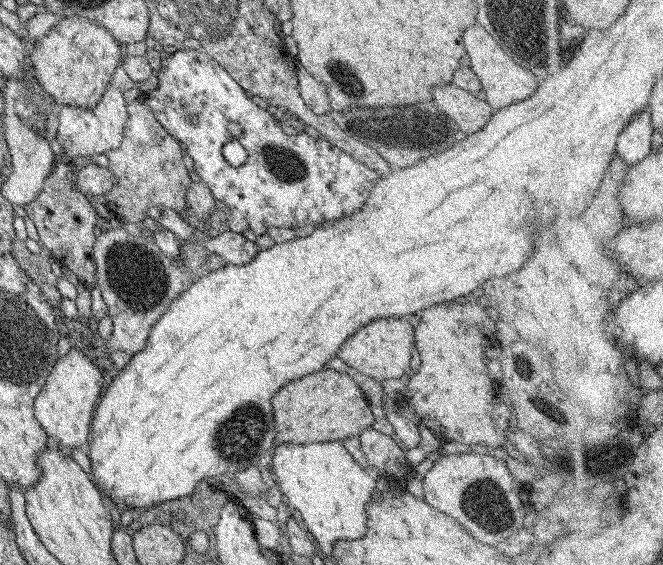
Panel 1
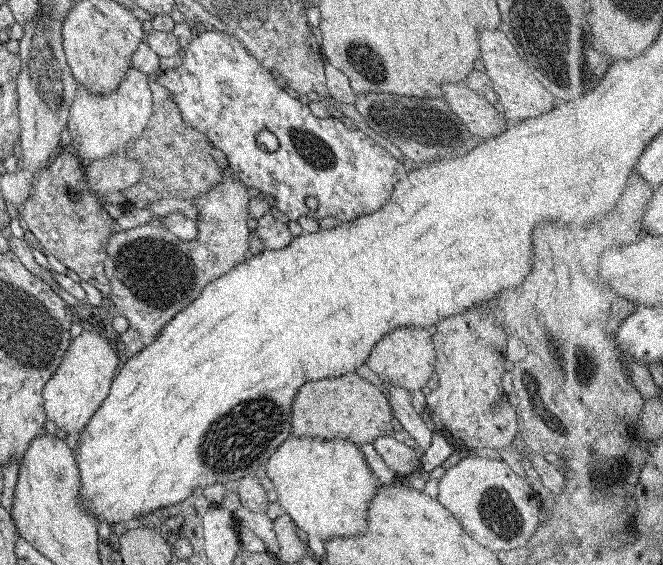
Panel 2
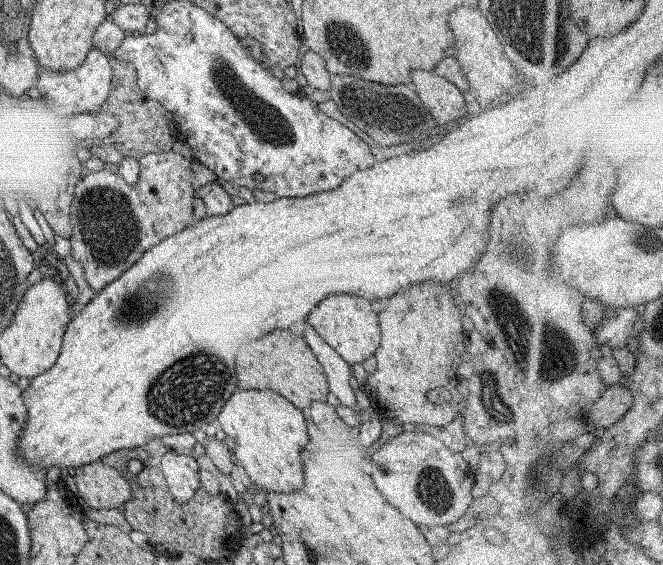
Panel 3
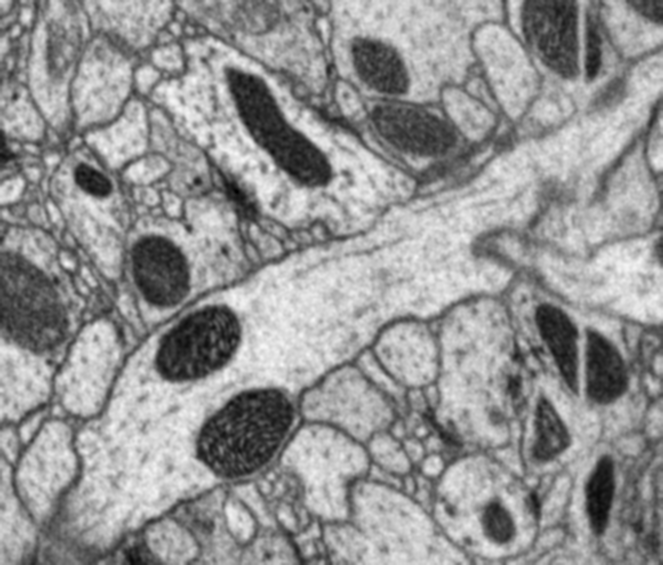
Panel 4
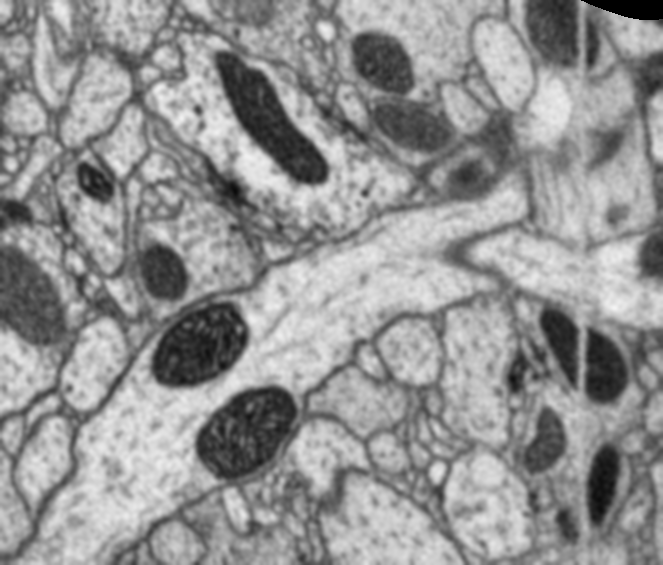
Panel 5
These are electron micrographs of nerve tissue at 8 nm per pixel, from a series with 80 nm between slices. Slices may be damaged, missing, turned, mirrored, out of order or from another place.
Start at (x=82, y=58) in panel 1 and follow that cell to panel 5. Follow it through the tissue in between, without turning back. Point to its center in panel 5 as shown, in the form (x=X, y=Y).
(x=106, y=85)

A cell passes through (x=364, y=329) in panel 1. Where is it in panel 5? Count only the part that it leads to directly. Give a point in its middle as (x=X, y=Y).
(x=411, y=349)

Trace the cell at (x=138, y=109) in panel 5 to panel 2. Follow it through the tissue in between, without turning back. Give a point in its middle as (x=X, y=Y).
(x=103, y=127)

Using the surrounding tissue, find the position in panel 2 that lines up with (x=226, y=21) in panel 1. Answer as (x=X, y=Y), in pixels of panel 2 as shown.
(x=255, y=9)

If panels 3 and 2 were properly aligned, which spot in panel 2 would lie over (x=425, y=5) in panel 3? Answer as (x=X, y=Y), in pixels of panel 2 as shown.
(x=443, y=14)

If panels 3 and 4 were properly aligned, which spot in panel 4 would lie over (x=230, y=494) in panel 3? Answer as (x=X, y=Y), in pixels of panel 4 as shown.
(x=288, y=538)

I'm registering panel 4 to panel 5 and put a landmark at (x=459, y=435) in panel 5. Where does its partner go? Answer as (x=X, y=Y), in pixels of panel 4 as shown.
(x=459, y=435)

